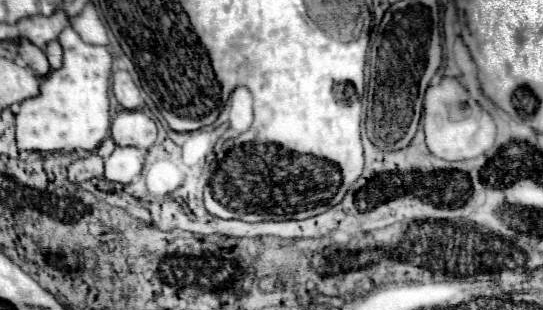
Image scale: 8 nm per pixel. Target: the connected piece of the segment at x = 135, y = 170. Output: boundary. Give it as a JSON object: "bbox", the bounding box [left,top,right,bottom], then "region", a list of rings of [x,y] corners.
{"bbox":[106,147,144,183],"region":[[[116,147],[114,153],[106,159],[106,179],[116,183],[130,183],[140,175],[144,167],[144,151],[138,147]]]}

